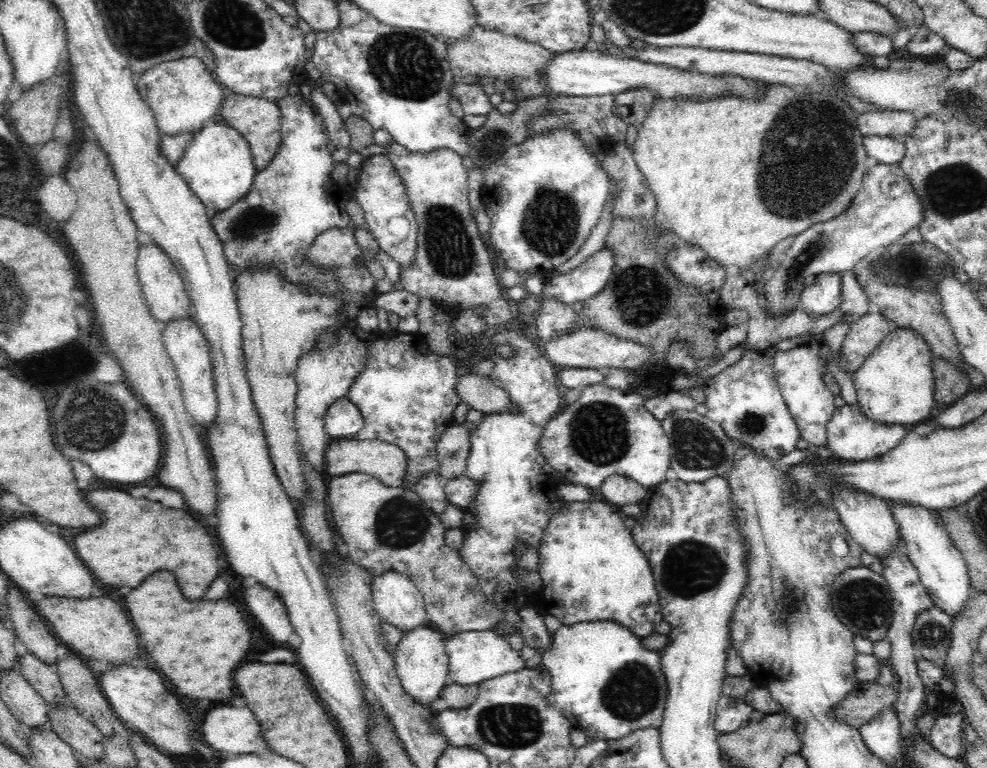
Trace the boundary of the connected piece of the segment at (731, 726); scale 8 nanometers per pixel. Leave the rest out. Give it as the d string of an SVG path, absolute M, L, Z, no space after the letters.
M722 696L718 701L715 719L716 731L722 734L730 734L744 729L750 723L750 716L753 712L744 698L729 698Z

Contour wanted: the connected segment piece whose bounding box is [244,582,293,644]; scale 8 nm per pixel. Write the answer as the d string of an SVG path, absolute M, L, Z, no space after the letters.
M252 584L254 586L244 590L244 606L276 644L286 643L293 632L293 626L282 598L261 584Z

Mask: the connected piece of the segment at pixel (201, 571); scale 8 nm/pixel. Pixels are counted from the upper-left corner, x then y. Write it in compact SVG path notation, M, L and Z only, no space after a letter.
M90 490L88 504L100 510L102 524L74 538L78 558L94 576L110 586L136 588L156 570L168 570L176 576L182 594L198 600L218 577L218 552L208 530L184 510L164 508L158 502L132 498L122 490Z

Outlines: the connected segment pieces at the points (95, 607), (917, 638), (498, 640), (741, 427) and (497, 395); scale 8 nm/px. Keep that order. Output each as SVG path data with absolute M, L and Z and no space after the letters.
M45 598L32 603L40 616L44 616L51 632L82 658L96 658L113 665L127 664L138 656L138 636L130 626L128 614L112 598Z
M936 606L921 612L911 632L917 656L930 662L943 659L951 643L952 626L952 617Z
M474 630L446 636L445 649L449 656L448 676L453 683L461 686L477 685L525 667L520 651L514 650L496 631Z
M772 346L765 350L748 350L703 386L704 403L708 408L705 417L717 423L732 440L772 461L796 450L801 437L777 385L773 369L775 351Z
M478 373L463 374L455 384L460 402L469 408L490 414L505 411L511 407L508 393L496 386L489 377Z

